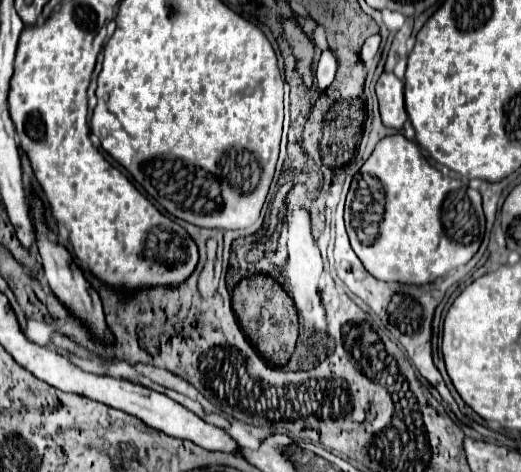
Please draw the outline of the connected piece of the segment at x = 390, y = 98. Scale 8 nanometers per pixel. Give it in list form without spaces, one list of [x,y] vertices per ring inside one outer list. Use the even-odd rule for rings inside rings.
[[[382,73],[376,85],[376,95],[380,101],[382,123],[400,131],[408,119],[404,109],[404,83],[394,73]]]

